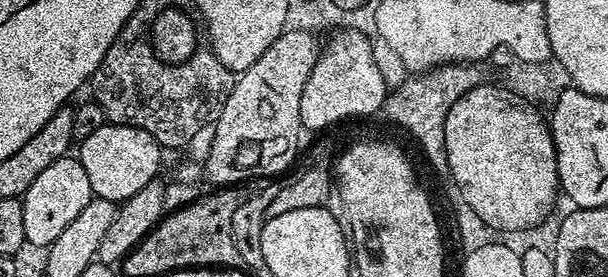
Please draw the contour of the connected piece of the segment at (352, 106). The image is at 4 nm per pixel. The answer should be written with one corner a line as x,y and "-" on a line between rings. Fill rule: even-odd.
352,26
341,27
333,31
332,36
320,49
314,70
302,90
302,110
300,122
305,129
329,129
339,125
339,120
348,120
351,116
368,116
371,112
380,112
385,97
390,92
384,85
384,72
376,61
376,52
372,44

